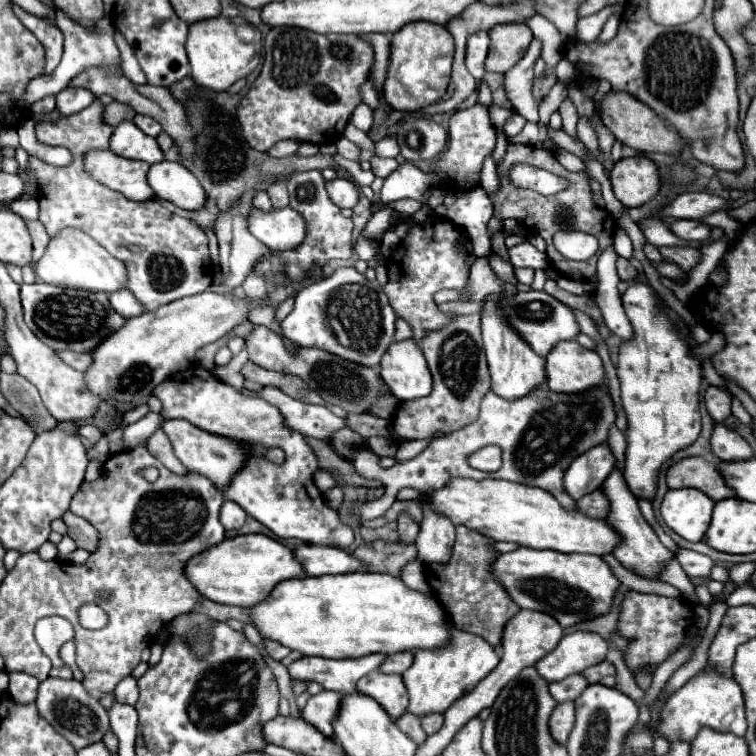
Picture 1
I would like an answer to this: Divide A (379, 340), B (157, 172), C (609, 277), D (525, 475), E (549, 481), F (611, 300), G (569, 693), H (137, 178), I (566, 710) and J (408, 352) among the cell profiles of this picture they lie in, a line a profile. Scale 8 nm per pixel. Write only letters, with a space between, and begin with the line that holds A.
A
B
C F
D E
G
H
I
J

